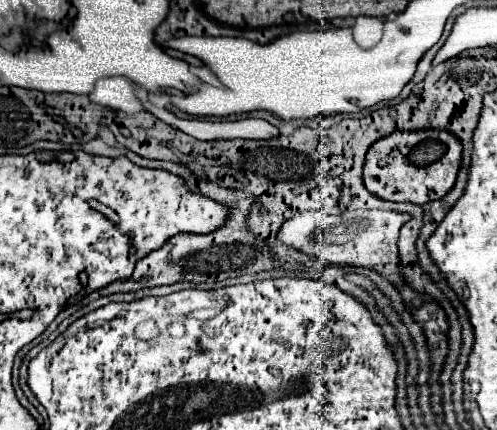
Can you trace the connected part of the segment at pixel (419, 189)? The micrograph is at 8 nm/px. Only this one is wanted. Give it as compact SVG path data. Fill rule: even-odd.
M447 130L393 132L377 140L367 152L365 186L369 192L391 202L427 204L441 200L453 186L461 168L463 146Z

